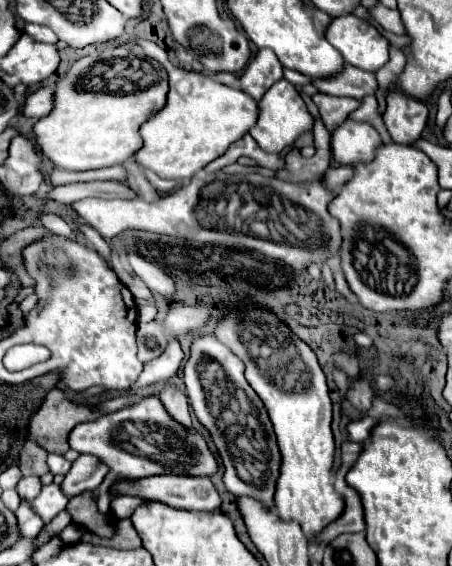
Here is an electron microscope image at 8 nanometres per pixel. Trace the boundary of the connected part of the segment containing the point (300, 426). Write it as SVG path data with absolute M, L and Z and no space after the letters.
M260 306L228 312L228 316L218 322L216 338L244 362L246 380L262 398L274 424L282 452L274 496L276 512L282 520L296 520L306 538L320 548L320 532L340 518L344 512L344 498L334 490L332 482L332 402L316 354L286 324Z

